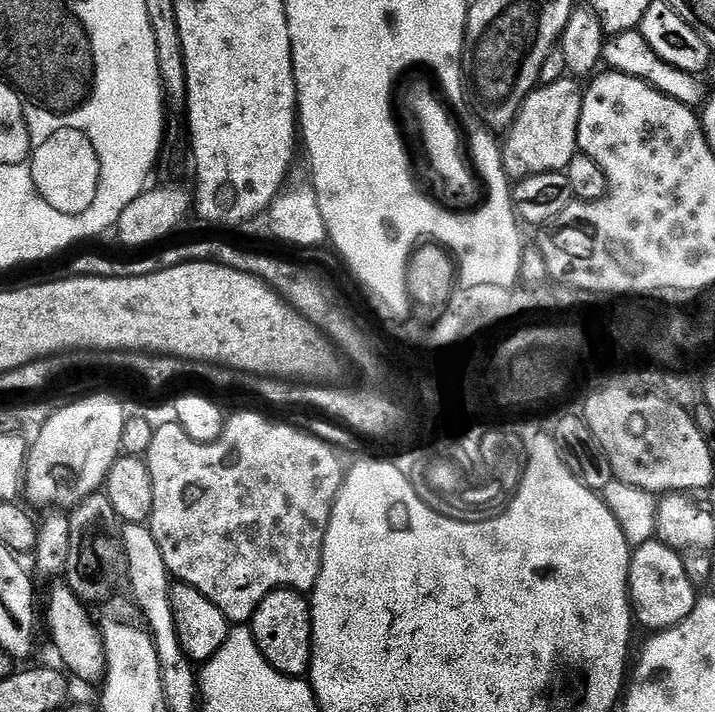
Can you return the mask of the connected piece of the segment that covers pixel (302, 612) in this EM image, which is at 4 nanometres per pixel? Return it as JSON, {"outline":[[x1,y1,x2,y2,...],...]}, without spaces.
{"outline":[[279,588,268,595,252,615,250,627,264,660,284,676,304,678,312,667,312,606,303,592]]}

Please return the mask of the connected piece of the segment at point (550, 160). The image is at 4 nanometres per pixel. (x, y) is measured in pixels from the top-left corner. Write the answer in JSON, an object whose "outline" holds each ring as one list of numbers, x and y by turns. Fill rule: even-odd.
{"outline":[[565,78,532,89,524,99,516,119,507,129,508,141,502,144,504,169,513,181,525,180,534,174,564,172,570,158,574,158,579,149,578,126,582,114,585,85,579,79]]}

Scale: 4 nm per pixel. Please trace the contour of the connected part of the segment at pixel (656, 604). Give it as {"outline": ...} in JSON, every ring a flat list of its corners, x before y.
{"outline":[[651,538,634,548,628,567,628,595,632,602,634,620,637,625,652,628,653,633,662,632,681,624,694,610,698,599,697,585,692,584,683,565,682,555,677,549]]}

